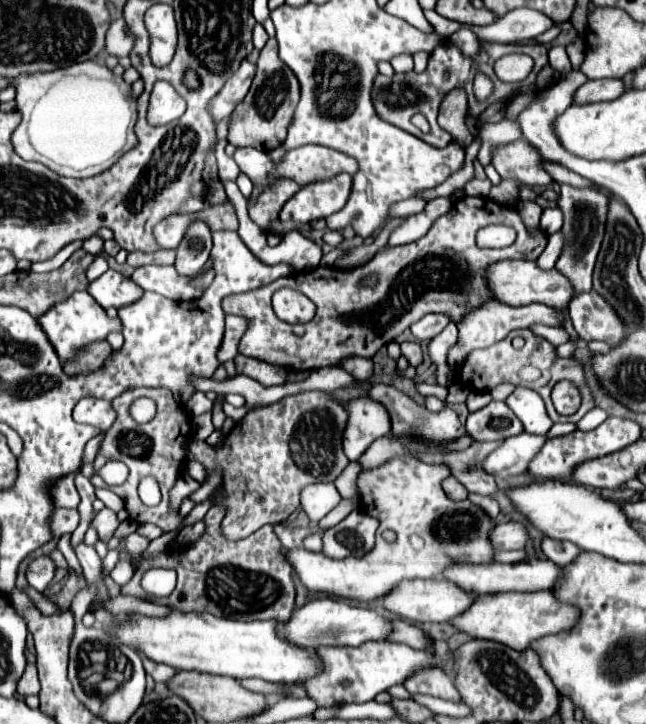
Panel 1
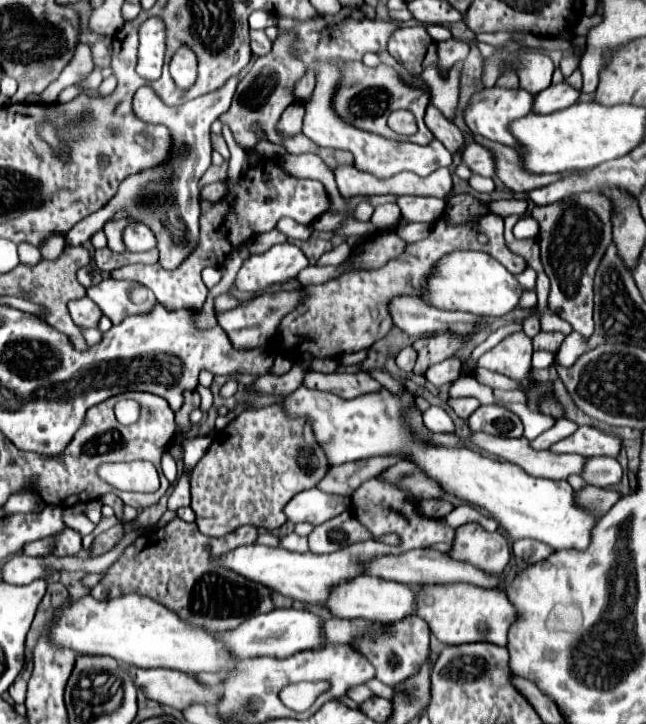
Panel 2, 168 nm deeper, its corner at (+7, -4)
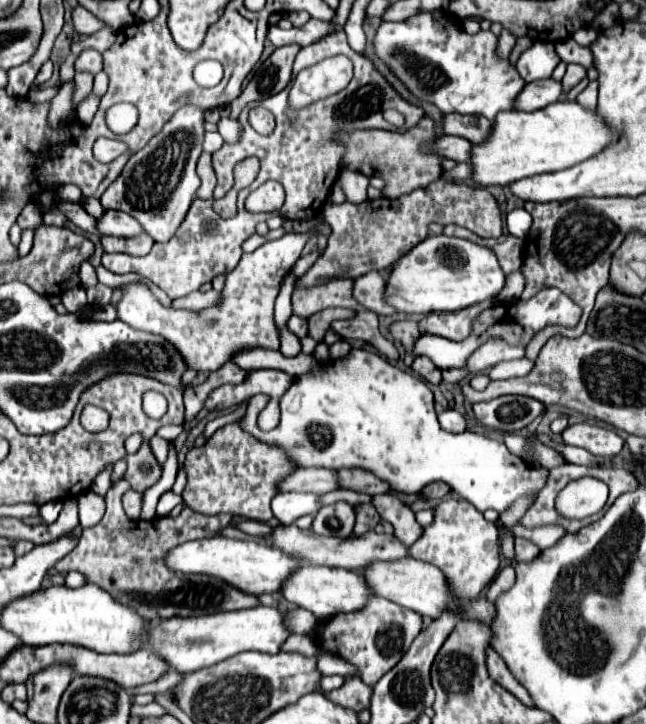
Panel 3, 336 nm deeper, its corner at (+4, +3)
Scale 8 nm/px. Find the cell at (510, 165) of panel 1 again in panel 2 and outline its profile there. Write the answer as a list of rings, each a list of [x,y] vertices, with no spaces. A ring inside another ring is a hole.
[[[471,143],[463,151],[463,163],[481,177],[495,177],[495,157],[479,143]]]

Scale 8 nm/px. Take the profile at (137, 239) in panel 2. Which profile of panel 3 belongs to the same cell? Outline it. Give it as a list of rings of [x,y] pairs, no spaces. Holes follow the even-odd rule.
[[[104,210],[100,218],[96,218],[96,228],[100,234],[108,236],[138,236],[142,232],[142,226],[126,212],[120,210]]]

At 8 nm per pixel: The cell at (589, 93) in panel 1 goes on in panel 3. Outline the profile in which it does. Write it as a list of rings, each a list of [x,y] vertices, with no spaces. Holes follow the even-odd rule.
[[[552,78],[530,82],[522,88],[522,94],[518,94],[518,102],[514,102],[514,108],[522,112],[534,112],[556,102],[560,96],[562,96],[562,86]]]

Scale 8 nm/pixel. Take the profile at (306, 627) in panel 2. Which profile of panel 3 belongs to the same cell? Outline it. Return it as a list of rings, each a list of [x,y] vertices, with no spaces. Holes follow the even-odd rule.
[[[256,606],[250,610],[236,610],[236,612],[222,612],[222,614],[208,614],[208,616],[190,616],[190,618],[166,618],[150,630],[152,640],[146,642],[172,670],[180,674],[190,674],[200,668],[218,664],[234,654],[246,650],[258,650],[268,654],[278,654],[280,644],[290,636],[284,626],[284,614]]]

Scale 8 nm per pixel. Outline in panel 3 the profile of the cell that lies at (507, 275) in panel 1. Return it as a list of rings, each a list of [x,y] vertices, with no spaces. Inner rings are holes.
[[[432,234],[392,266],[386,278],[386,304],[404,314],[452,312],[494,298],[502,288],[504,274],[492,250],[462,238]]]

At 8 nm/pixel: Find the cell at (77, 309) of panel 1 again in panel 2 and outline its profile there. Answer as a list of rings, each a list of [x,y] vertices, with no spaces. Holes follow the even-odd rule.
[[[81,297],[75,301],[69,301],[69,313],[73,317],[73,323],[81,329],[91,329],[97,327],[99,319],[101,319],[101,309],[89,299],[89,297]]]

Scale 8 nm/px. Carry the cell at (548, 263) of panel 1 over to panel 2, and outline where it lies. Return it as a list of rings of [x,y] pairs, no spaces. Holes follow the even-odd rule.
[[[527,267],[523,273],[517,275],[517,281],[519,281],[525,289],[533,289],[533,287],[535,287],[535,279],[537,279],[537,273],[535,273],[535,269],[531,269],[531,267]]]

